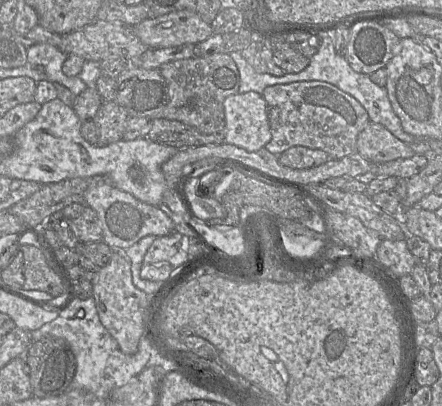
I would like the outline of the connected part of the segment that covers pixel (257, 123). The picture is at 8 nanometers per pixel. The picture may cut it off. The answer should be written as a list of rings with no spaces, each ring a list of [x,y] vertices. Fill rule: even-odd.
[[[250,91],[230,95],[223,106],[225,143],[254,152],[271,140],[268,109],[262,94]]]

